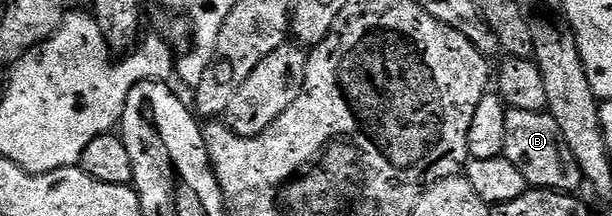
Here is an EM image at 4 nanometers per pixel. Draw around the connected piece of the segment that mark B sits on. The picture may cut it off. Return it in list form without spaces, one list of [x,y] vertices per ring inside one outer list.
[[[507,109],[504,119],[504,155],[516,168],[520,175],[524,175],[527,186],[535,189],[557,189],[560,193],[573,194],[574,189],[579,184],[583,184],[584,178],[572,151],[568,151],[568,143],[564,143],[564,134],[560,132],[560,127],[556,124],[556,119],[552,119],[549,111],[537,113],[536,111],[516,111]]]

